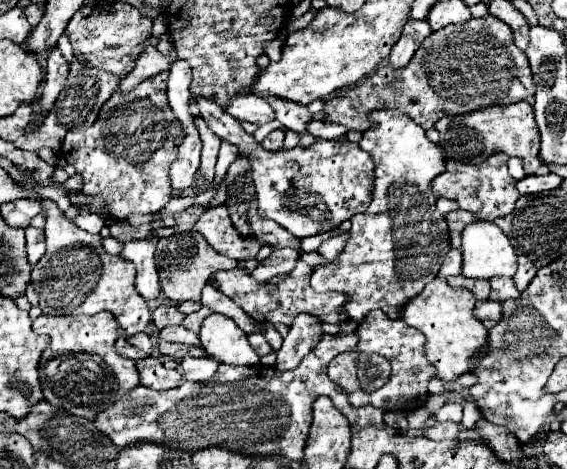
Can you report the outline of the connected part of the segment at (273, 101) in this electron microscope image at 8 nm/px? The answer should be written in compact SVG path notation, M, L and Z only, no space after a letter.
M269 97L269 105L275 111L275 119L281 121L289 131L305 133L307 123L311 121L311 113L305 105L297 105L293 101L281 101L281 97Z

